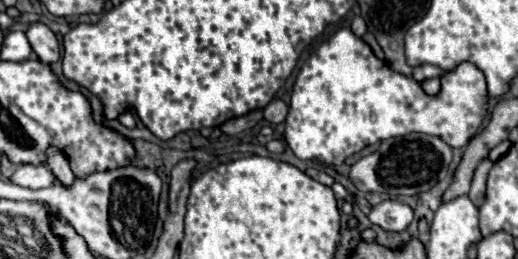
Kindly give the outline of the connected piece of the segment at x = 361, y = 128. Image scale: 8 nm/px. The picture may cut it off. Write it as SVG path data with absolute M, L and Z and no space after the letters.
M344 27L336 31L328 41L324 41L302 65L292 89L290 109L284 121L284 141L296 157L316 159L326 165L342 165L346 157L362 151L366 145L390 137L402 137L412 131L436 135L444 139L450 147L464 147L486 115L486 79L476 65L462 63L454 71L444 73L440 81L440 93L436 97L426 95L420 83L416 83L412 77L392 71L372 53L370 45L362 37L356 37L348 27Z

